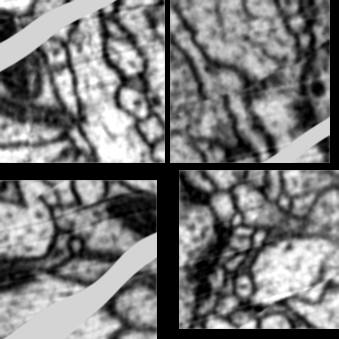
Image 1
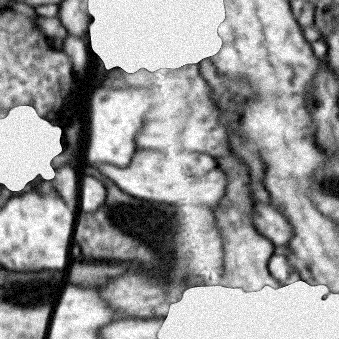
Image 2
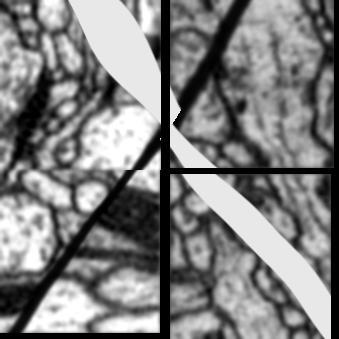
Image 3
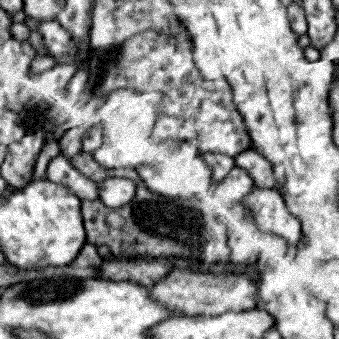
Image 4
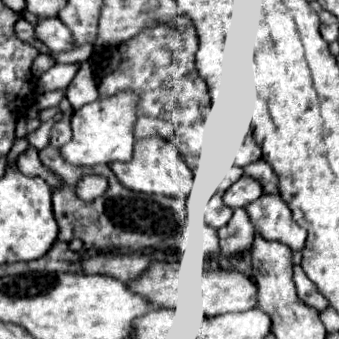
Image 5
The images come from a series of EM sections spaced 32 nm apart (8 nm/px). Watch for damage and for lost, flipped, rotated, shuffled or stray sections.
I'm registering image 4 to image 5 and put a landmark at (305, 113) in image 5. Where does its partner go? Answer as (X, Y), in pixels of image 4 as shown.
(293, 101)

